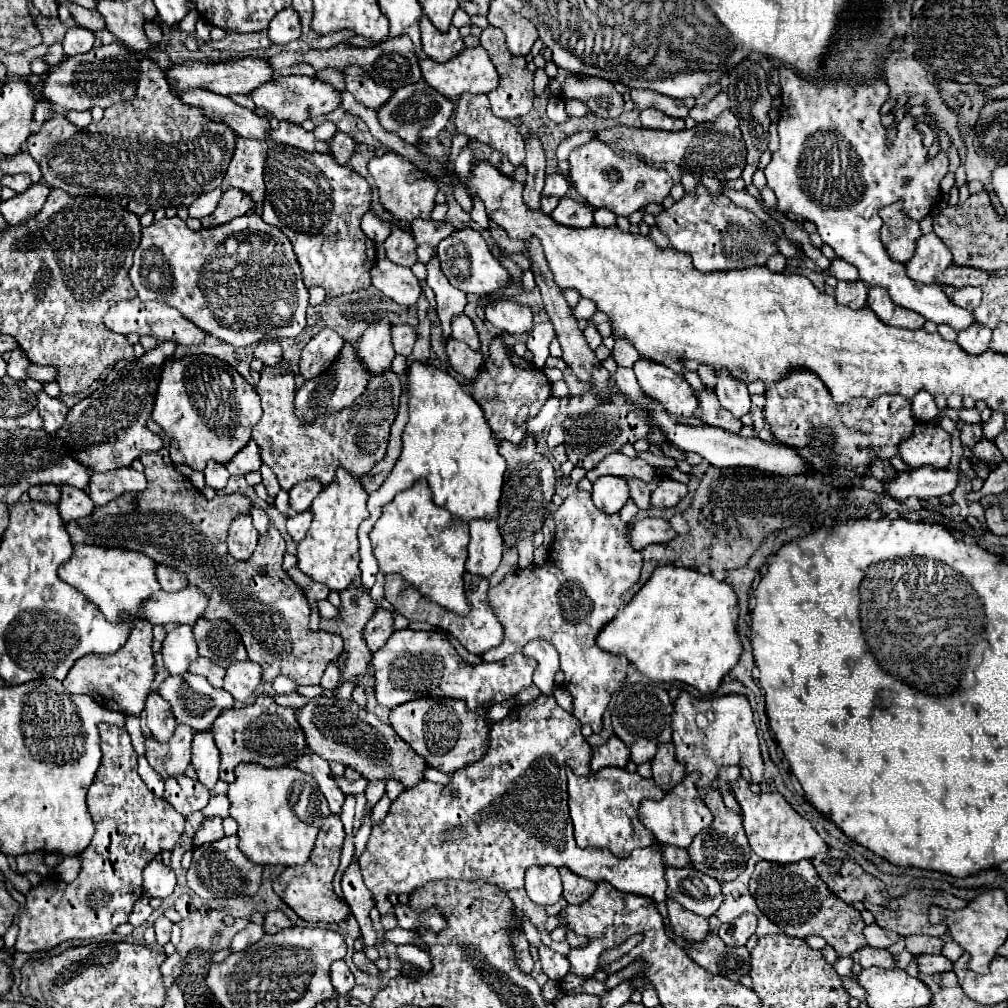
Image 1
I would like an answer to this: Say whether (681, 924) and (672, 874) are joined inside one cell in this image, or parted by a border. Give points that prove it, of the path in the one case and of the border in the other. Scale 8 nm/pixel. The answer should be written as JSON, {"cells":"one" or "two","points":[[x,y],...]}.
{"cells":"two","points":[[667,897],[673,898],[674,900],[676,900],[676,902],[679,902],[686,910],[693,912],[695,915],[703,916],[708,919]]}

